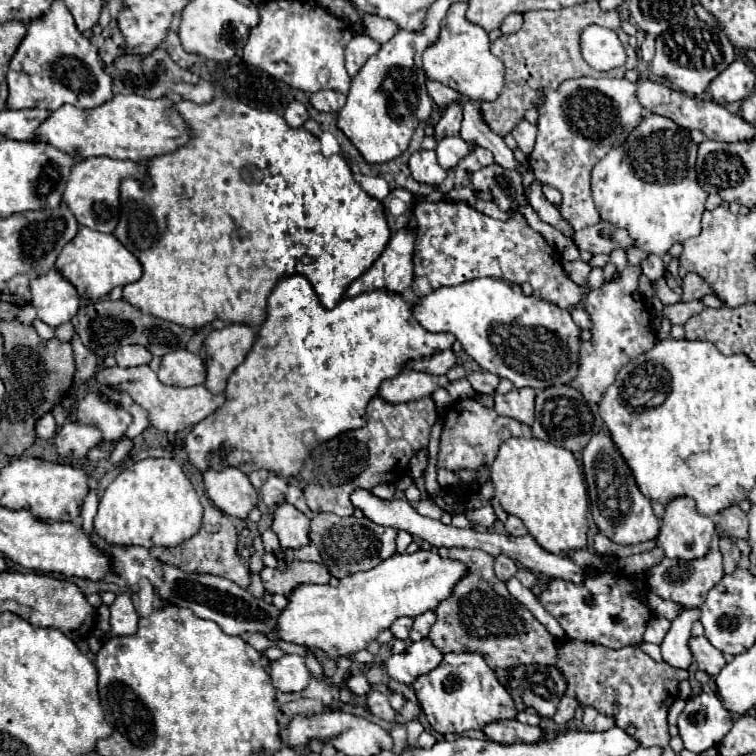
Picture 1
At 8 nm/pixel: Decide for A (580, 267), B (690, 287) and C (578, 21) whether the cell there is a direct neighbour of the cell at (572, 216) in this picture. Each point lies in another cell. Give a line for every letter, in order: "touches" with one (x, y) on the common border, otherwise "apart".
A: apart
B: apart
C: touches (569, 79)

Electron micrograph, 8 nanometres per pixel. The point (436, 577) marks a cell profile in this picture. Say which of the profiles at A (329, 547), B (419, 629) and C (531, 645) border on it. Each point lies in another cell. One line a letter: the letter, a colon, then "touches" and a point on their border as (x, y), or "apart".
A: touches (367, 569)
B: touches (424, 612)
C: touches (458, 582)

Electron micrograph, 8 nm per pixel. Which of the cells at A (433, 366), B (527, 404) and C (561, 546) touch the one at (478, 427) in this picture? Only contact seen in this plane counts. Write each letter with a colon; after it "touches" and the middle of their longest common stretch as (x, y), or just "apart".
A: apart
B: touches (511, 417)
C: touches (503, 441)

